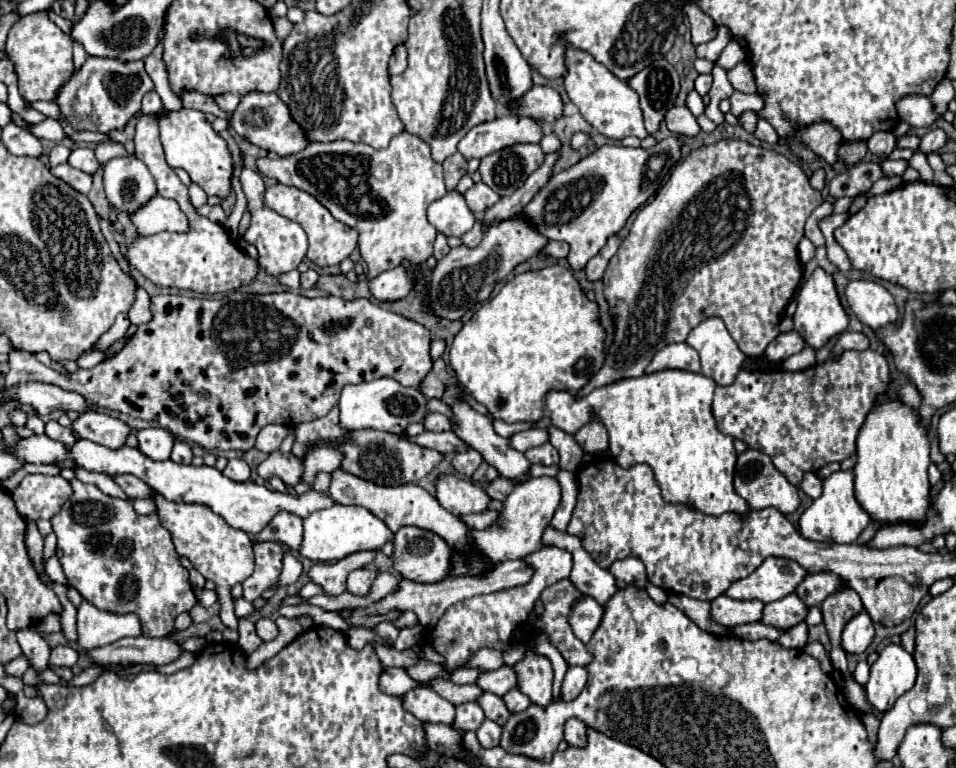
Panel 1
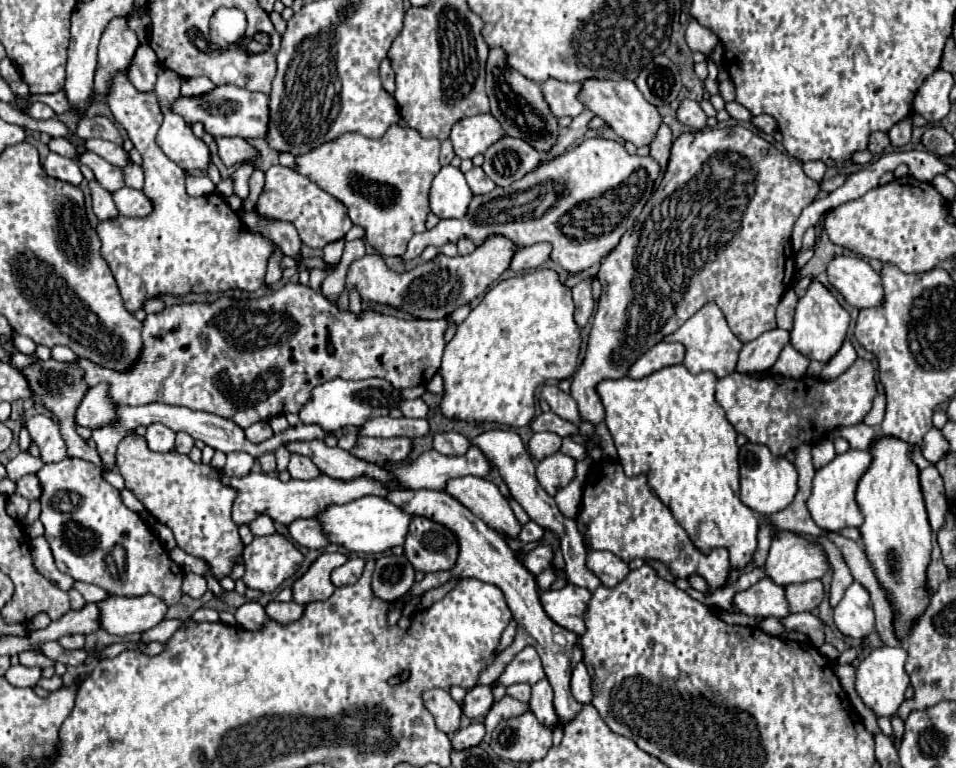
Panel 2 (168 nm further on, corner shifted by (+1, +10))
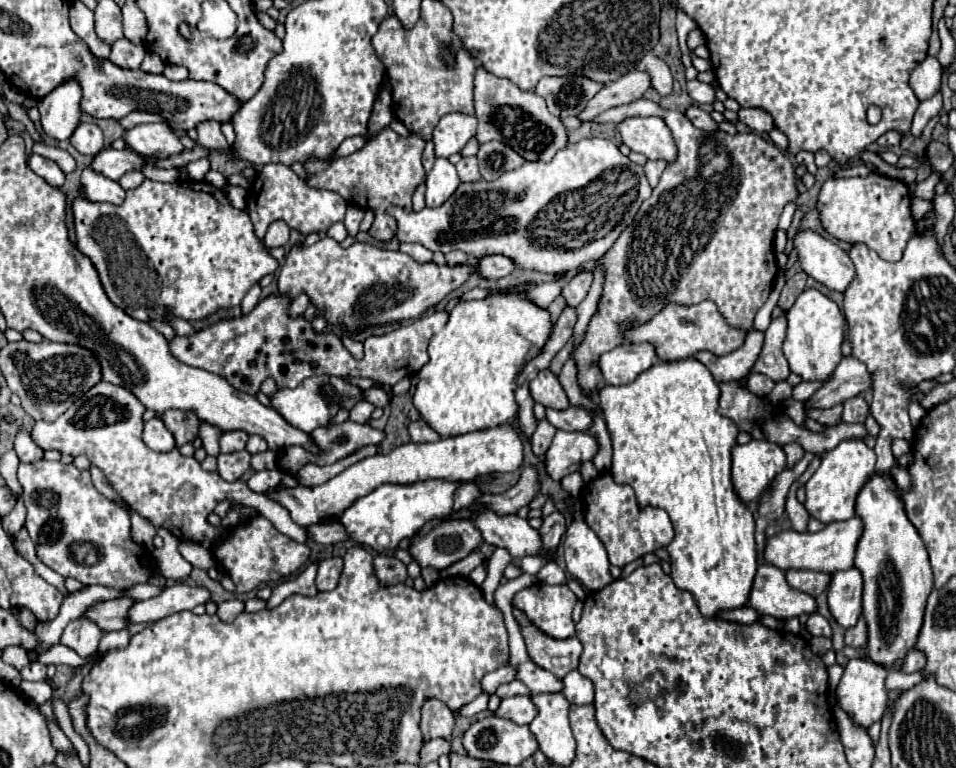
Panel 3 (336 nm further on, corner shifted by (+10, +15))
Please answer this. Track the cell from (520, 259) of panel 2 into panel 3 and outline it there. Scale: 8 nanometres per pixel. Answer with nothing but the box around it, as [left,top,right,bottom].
[478,255,516,279]

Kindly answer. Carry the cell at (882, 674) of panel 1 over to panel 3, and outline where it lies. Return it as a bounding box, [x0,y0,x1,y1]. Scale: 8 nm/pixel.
[838,657,888,727]

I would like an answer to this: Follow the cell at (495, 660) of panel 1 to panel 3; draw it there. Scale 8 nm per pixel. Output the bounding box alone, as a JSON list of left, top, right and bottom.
[536,561,566,585]

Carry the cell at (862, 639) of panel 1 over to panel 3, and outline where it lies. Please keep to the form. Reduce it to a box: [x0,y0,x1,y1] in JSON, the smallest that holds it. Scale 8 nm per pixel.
[828,567,862,629]

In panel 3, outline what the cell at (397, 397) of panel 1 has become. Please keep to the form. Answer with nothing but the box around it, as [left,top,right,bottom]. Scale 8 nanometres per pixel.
[272,377,366,433]

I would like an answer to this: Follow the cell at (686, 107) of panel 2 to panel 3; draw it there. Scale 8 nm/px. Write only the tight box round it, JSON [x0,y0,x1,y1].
[684,105,718,133]

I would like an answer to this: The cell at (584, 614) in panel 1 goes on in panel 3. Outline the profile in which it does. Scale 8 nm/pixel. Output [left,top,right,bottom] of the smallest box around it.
[512,583,576,639]

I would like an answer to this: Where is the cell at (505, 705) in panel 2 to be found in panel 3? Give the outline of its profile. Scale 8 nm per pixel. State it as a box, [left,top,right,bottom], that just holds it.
[494,695,536,725]

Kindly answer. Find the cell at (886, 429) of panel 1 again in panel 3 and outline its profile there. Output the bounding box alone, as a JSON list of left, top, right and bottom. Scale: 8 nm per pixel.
[854,473,934,667]

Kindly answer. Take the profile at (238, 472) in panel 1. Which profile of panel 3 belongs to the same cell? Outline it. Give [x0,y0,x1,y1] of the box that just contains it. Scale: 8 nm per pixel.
[218,449,250,481]

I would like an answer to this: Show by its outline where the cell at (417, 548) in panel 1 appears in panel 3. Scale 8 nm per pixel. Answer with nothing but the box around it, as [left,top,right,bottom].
[408,519,482,569]

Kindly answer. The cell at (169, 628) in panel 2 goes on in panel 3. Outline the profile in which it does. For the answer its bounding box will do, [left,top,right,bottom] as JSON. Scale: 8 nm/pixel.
[100,629,132,653]

